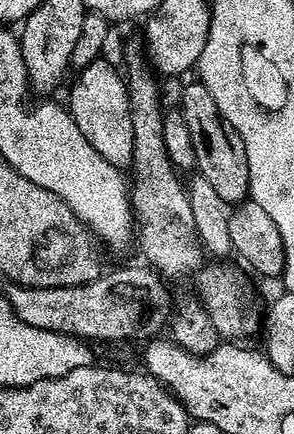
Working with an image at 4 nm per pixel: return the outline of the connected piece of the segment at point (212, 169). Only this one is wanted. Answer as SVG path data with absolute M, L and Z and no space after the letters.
M200 80L187 81L183 88L183 100L180 105L184 121L188 124L188 132L192 136L192 148L194 149L194 164L197 173L204 176L204 180L208 180L208 184L212 184L212 188L216 188L216 193L220 195L220 200L224 200L228 204L237 204L247 201L250 193L250 181L248 180L248 152L244 152L244 140L240 136L240 132L236 132L236 128L232 128L232 124L228 120L224 120L224 112L220 112L219 106L216 104L216 99L212 97L212 92L208 92L208 88Z

